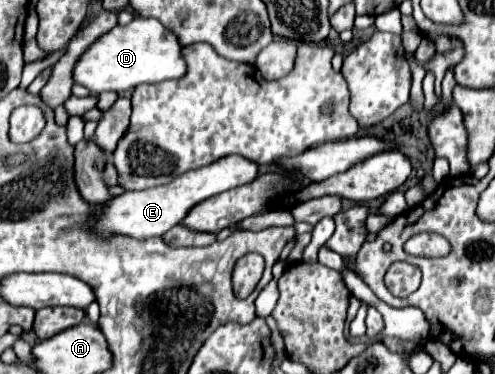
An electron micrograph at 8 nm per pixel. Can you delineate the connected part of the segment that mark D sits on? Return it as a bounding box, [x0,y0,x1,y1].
[72,18,188,97]

